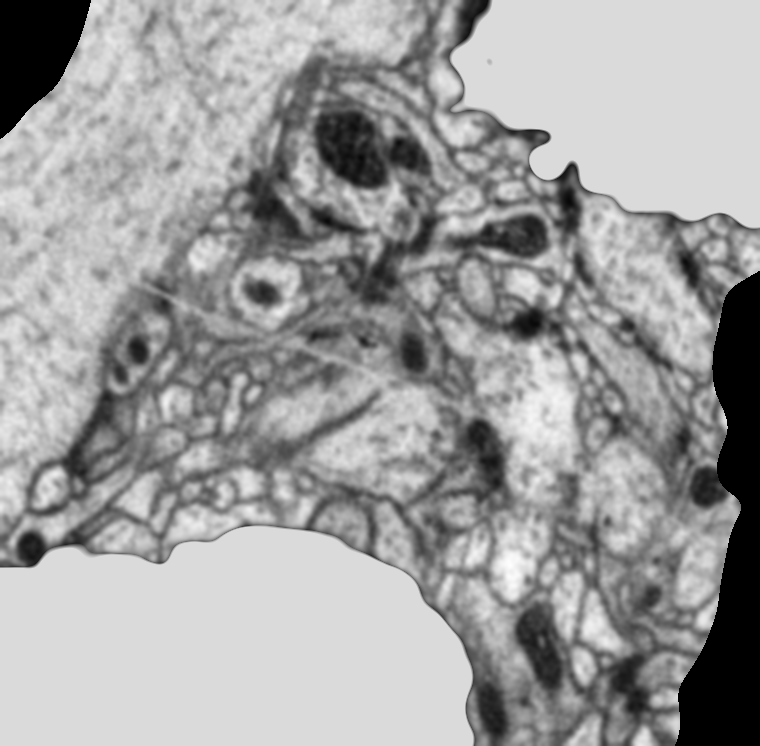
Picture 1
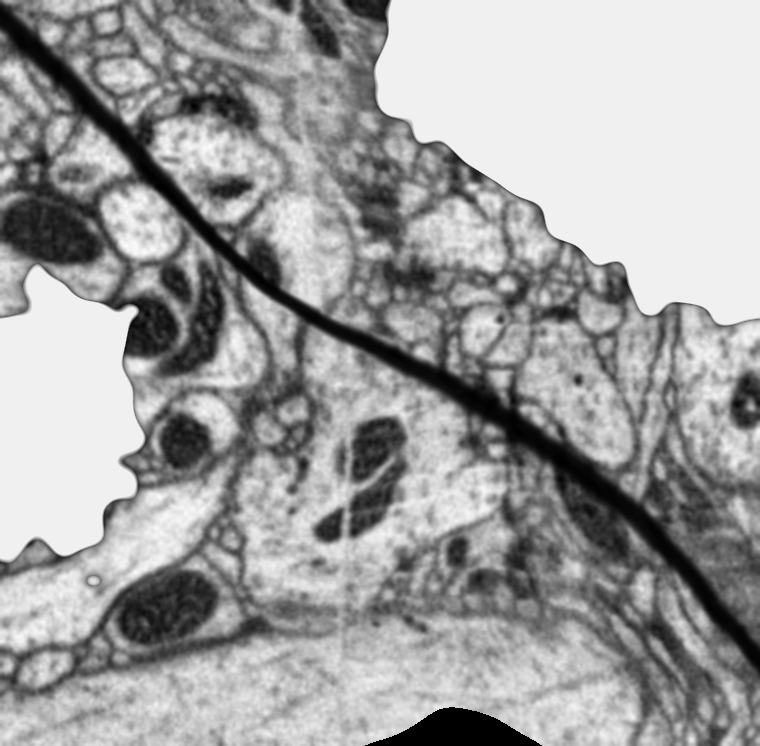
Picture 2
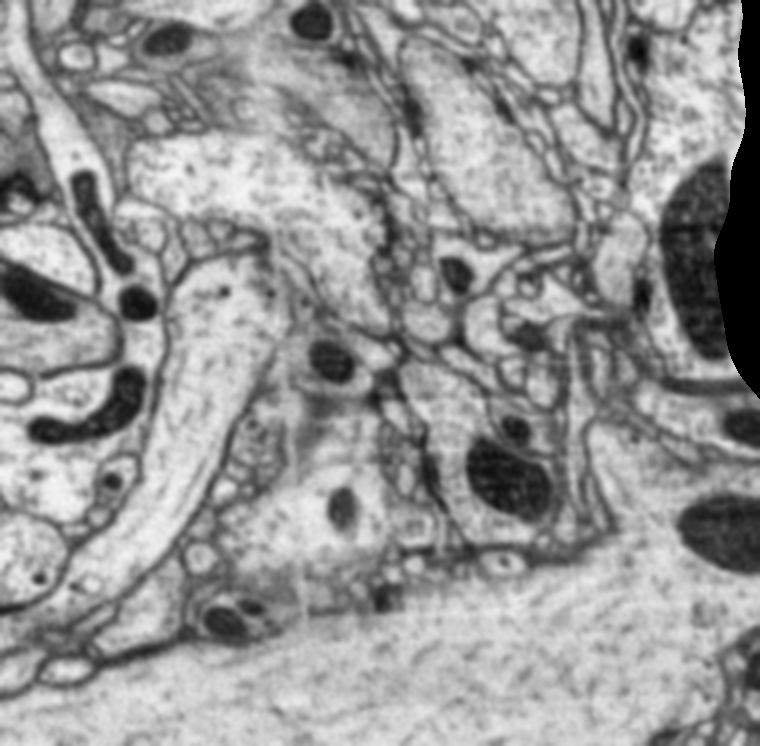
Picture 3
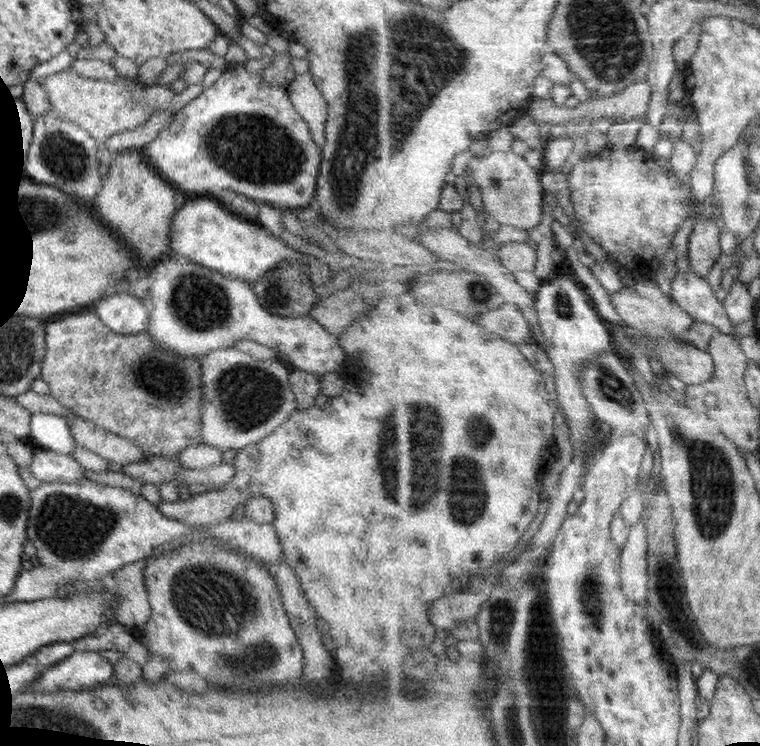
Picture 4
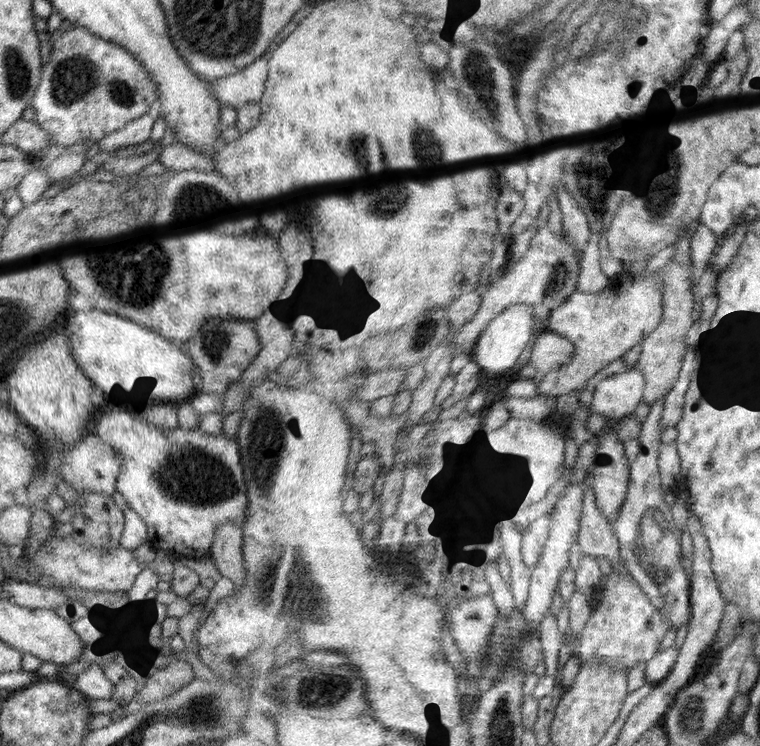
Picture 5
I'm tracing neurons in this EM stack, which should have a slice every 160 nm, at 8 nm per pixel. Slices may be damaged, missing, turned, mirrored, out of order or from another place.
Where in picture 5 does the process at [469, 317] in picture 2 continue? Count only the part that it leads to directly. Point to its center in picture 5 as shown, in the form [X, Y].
[505, 343]

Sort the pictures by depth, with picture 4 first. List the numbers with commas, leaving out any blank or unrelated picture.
4, 5, 2, 3, 1

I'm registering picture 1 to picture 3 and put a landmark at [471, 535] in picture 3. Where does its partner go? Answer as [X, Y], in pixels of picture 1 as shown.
[277, 161]

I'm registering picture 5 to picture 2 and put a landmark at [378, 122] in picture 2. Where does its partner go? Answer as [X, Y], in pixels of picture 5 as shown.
[356, 573]

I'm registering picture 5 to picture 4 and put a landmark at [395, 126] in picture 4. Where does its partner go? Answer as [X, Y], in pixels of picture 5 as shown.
[300, 538]

